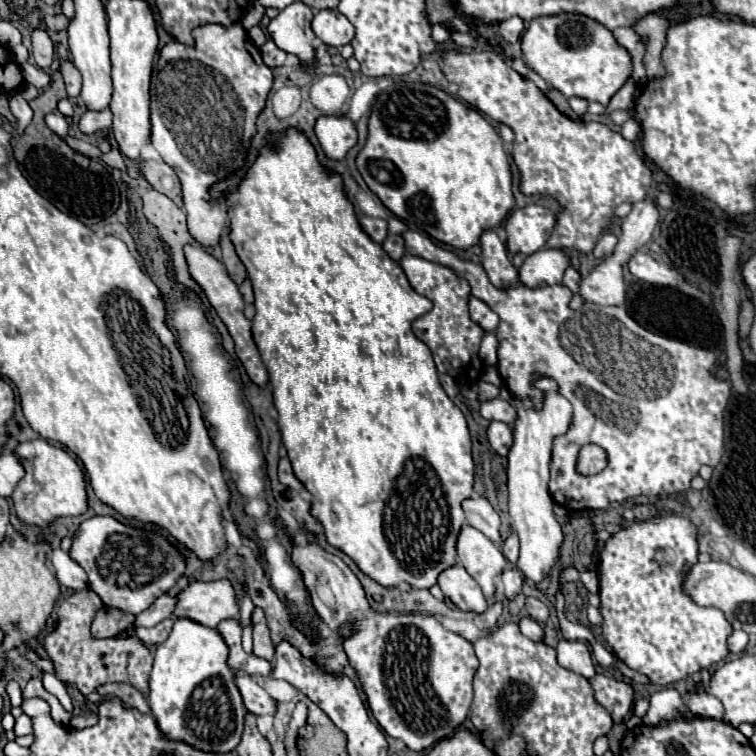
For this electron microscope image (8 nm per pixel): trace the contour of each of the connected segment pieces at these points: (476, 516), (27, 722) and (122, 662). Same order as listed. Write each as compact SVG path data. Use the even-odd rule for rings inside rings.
M473 493L469 499L463 501L463 511L467 517L467 523L475 529L479 529L481 533L485 533L495 545L501 543L501 535L499 535L499 515L493 511L493 507L489 505L489 501L477 493Z
M19 715L19 717L15 719L15 727L13 727L13 731L15 731L17 737L29 735L29 733L33 731L33 729L31 729L31 719L29 719L27 715Z
M81 589L61 599L57 607L57 625L43 639L43 649L53 663L55 677L67 685L75 685L81 695L93 693L103 683L129 683L139 689L143 697L149 697L149 673L153 669L149 647L135 635L95 639L91 635L91 623L99 609L103 609L103 601L91 589Z

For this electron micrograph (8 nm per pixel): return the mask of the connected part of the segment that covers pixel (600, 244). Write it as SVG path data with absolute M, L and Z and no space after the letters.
M605 233L605 235L597 241L597 245L595 245L595 249L593 249L593 255L595 255L597 259L607 259L607 255L613 253L615 245L617 245L617 237L615 237L613 233Z

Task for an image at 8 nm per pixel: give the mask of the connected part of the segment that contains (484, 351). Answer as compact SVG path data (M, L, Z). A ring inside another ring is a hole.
M493 331L485 333L483 341L481 341L481 349L479 355L485 361L485 365L495 365L497 363L497 349L499 349L499 339Z

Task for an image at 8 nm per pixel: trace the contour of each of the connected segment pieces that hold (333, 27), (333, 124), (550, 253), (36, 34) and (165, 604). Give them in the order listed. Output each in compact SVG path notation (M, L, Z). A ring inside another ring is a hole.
M323 9L323 13L315 13L313 31L321 41L333 47L351 43L355 35L355 27L351 25L351 21L337 9Z
M321 115L315 123L315 135L331 159L343 159L357 143L355 121L347 115Z
M539 249L529 255L519 269L519 279L527 287L557 285L569 265L569 255L559 249Z
M43 25L35 27L29 37L31 37L31 45L33 45L35 63L43 70L47 70L55 57L55 45L53 45L47 29Z
M161 595L147 611L139 613L135 619L135 625L143 625L143 627L151 627L157 625L159 621L167 619L167 617L175 617L175 605L177 605L177 597L171 595Z

